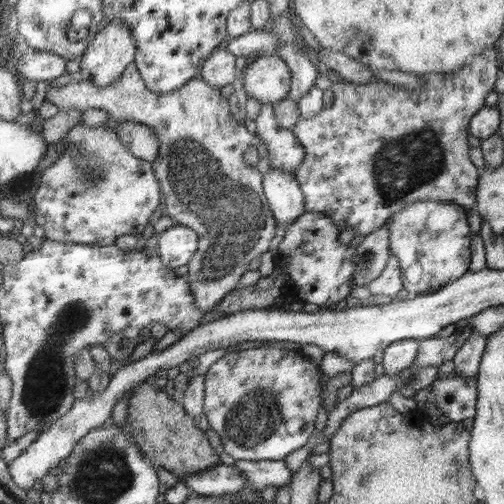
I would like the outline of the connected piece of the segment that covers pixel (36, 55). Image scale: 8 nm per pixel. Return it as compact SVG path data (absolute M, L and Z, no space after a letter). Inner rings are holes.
M27 49L12 68L25 80L54 80L66 71L65 58L46 50Z

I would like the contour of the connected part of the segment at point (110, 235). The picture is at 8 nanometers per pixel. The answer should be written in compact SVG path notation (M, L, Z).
M78 122L61 141L66 147L56 158L57 165L44 170L40 175L40 183L34 194L36 210L32 215L32 224L44 228L44 239L106 247L115 245L116 240L124 235L140 238L150 222L150 216L163 199L160 181L154 173L152 163L130 153L128 147L120 141L116 127L88 127Z

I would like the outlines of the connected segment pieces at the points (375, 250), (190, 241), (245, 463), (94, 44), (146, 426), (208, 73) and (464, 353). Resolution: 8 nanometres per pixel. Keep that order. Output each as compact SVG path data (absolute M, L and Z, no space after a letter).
M382 226L366 235L366 239L357 247L359 272L355 274L355 285L367 286L385 270L386 262L391 255L390 232L387 226Z
M174 225L159 235L158 257L172 269L188 265L198 250L198 234L193 228Z
M235 460L233 464L248 477L247 489L261 492L266 487L286 487L292 478L292 471L282 460Z
M112 19L107 25L96 33L95 39L86 45L86 50L80 60L81 70L77 77L79 80L88 81L97 87L108 87L120 78L131 63L135 62L138 50L135 37L131 28L122 19Z
M140 383L130 390L126 422L130 425L132 438L142 449L143 454L155 465L162 466L179 478L198 474L206 468L220 464L220 455L208 441L206 432L198 427L182 403L174 401L156 385Z
M226 47L214 51L203 64L201 76L214 88L234 84L240 79L241 71L236 68L236 57Z
M474 333L465 338L463 346L457 351L454 361L454 370L458 375L474 377L478 374L479 365L484 355L487 336Z

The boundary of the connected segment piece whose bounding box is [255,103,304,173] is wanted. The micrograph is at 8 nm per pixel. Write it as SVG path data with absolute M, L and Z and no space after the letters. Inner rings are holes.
M262 103L260 113L256 117L256 134L267 145L270 170L286 171L294 173L304 160L304 147L300 145L298 137L288 129L281 128L274 116L274 104Z

